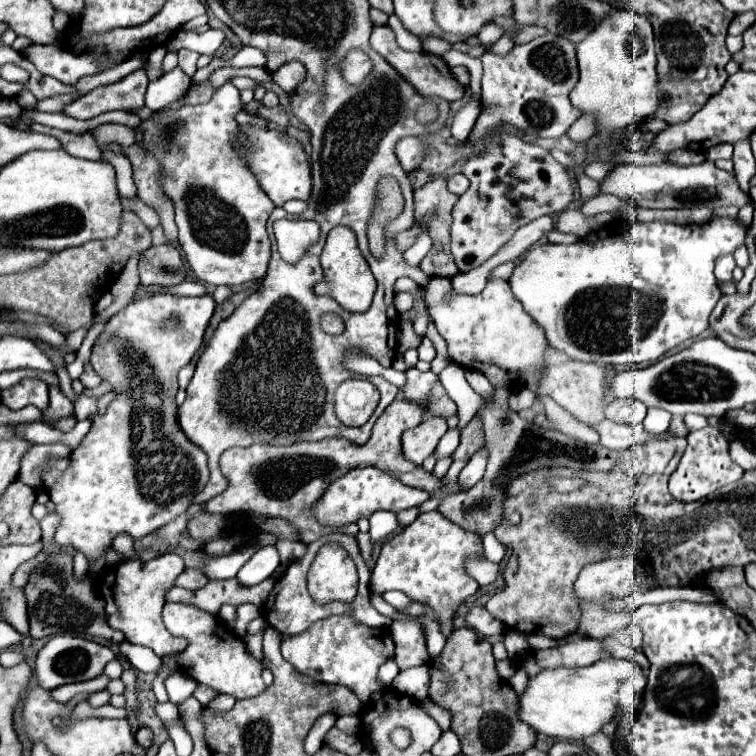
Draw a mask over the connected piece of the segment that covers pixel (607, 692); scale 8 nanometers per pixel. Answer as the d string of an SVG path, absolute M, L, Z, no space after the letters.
M607 658L587 668L545 668L537 676L529 678L525 692L519 694L519 720L545 736L583 740L585 736L599 732L601 726L607 724L619 710L635 714L643 700L645 684L647 680L641 668L629 660L613 662Z

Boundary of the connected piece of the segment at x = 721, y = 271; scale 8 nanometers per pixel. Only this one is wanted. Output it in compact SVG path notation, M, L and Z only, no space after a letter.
M725 254L725 256L719 256L715 260L715 276L719 282L725 282L725 280L731 280L733 278L733 268L735 268L735 260L731 254Z

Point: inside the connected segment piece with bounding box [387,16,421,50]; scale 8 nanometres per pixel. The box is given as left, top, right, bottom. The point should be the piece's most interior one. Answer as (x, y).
(408, 42)

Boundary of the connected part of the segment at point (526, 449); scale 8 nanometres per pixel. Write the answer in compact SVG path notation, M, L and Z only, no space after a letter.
M501 386L497 392L497 398L491 402L485 402L483 408L477 412L477 416L483 422L485 446L489 448L489 460L487 460L487 470L485 470L483 480L477 482L467 492L457 492L457 494L443 498L443 502L439 506L439 512L445 518L455 522L463 530L475 532L479 536L493 532L503 522L505 492L507 492L509 482L515 480L517 476L539 470L539 468L555 468L555 466L599 472L599 470L611 470L617 462L617 454L603 448L601 444L587 444L587 442L571 438L555 428L543 428L531 420L521 418L517 412L509 410L509 406L507 406L509 394L511 394L511 390Z

